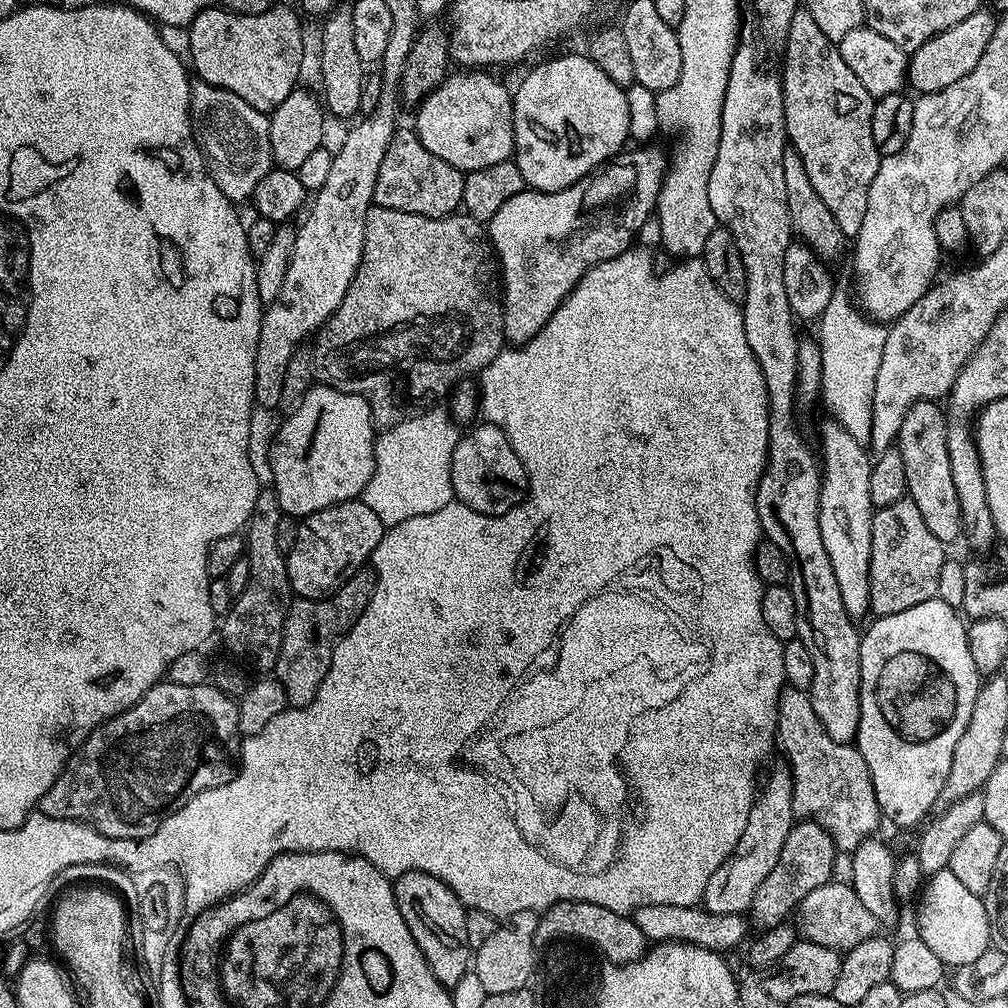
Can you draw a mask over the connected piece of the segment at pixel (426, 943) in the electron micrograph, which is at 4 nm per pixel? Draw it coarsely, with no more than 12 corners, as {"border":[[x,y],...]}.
{"border":[[425,872],[395,877],[398,910],[434,978],[470,968],[466,909]]}

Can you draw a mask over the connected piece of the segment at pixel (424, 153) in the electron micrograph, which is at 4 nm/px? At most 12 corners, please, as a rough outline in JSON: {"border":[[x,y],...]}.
{"border":[[397,131],[377,208],[430,218],[463,205],[465,173]]}

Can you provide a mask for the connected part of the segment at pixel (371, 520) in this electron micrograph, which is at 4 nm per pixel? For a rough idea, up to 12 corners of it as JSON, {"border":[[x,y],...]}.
{"border":[[360,498],[303,517],[288,581],[305,600],[371,561],[386,526]]}

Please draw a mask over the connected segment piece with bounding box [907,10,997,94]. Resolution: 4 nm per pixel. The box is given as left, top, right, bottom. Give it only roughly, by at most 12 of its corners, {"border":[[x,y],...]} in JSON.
{"border":[[981,10],[911,53],[907,83],[946,90],[982,58],[997,17]]}

